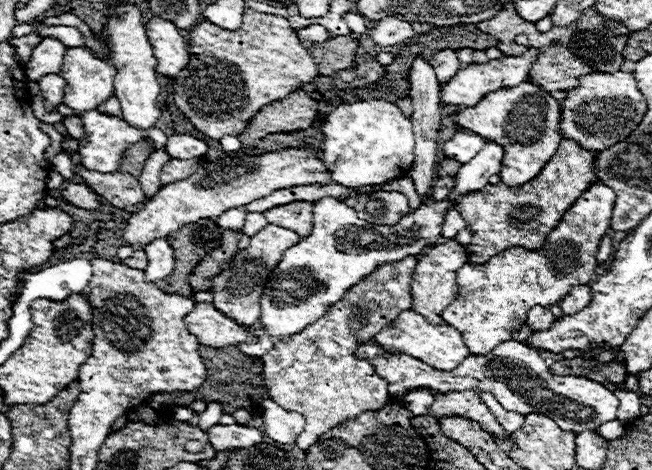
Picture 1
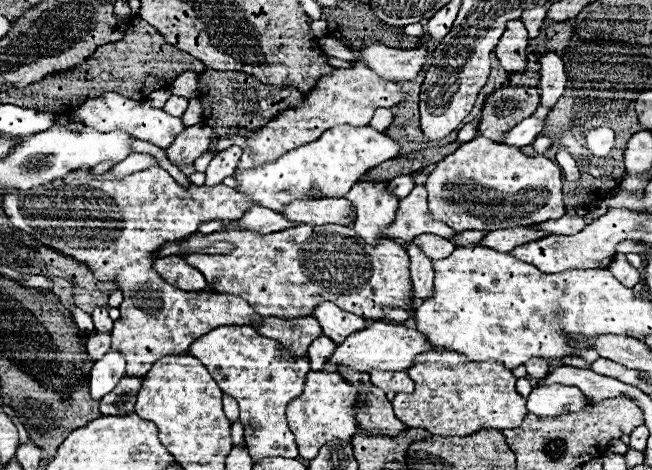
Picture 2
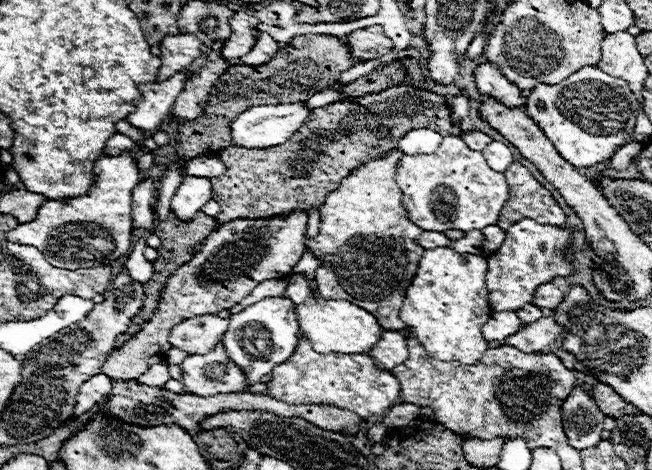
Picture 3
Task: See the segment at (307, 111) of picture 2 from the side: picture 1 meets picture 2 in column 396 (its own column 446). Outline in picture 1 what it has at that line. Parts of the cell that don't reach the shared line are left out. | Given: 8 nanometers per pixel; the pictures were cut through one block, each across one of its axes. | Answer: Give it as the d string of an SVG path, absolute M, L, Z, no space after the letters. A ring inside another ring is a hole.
M530 48L526 54L522 56L506 56L500 60L490 60L486 64L466 64L458 70L458 74L454 78L450 78L450 82L446 82L440 88L440 100L444 104L452 104L452 106L474 106L476 102L480 102L480 98L484 94L488 94L490 90L500 90L502 86L518 86L520 82L528 82L528 70L532 66L532 62L536 62L540 56L538 48Z

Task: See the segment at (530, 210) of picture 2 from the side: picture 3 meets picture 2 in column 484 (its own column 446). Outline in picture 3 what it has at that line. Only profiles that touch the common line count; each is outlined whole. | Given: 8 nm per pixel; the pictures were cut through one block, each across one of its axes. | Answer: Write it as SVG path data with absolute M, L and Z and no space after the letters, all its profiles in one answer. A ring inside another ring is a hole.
M448 136L432 154L404 154L396 164L396 184L402 190L406 212L422 230L482 230L498 222L500 210L508 200L504 174L494 172L482 152L464 144L462 138Z

